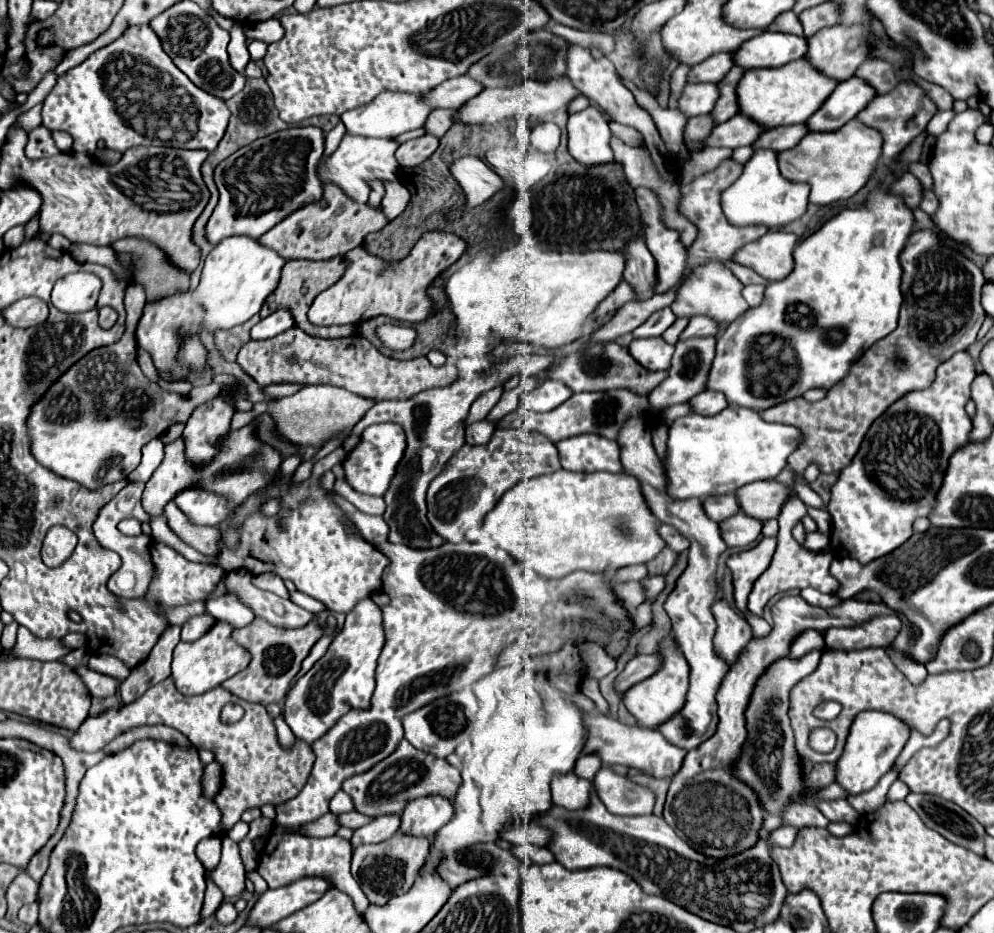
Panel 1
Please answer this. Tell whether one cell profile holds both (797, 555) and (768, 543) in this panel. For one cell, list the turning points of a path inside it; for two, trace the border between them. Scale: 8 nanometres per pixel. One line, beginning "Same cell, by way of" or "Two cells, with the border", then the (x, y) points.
Two cells, with the border (747, 609), (748, 598), (753, 590), (754, 582), (770, 566), (770, 562), (774, 557), (774, 552), (777, 548), (777, 537)

